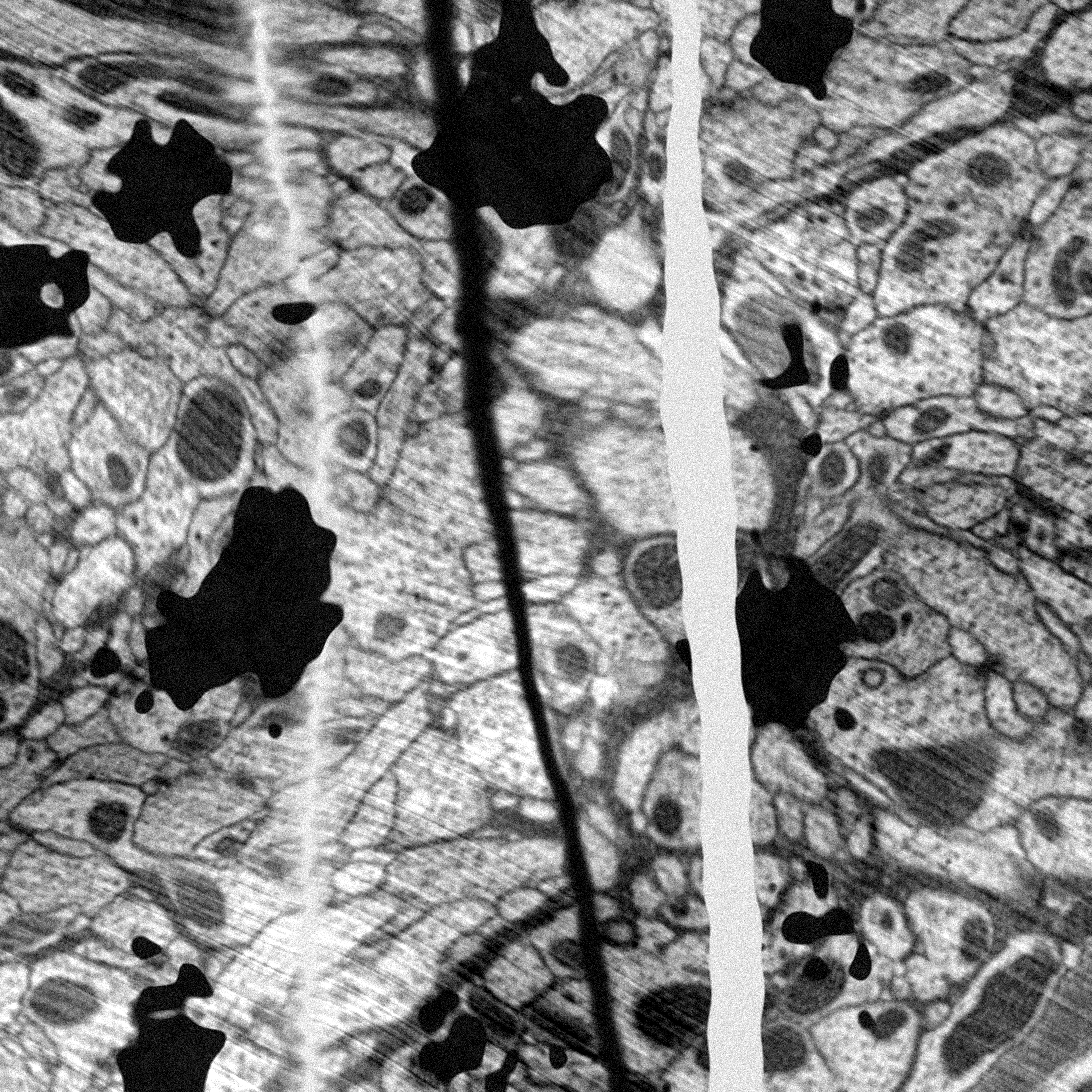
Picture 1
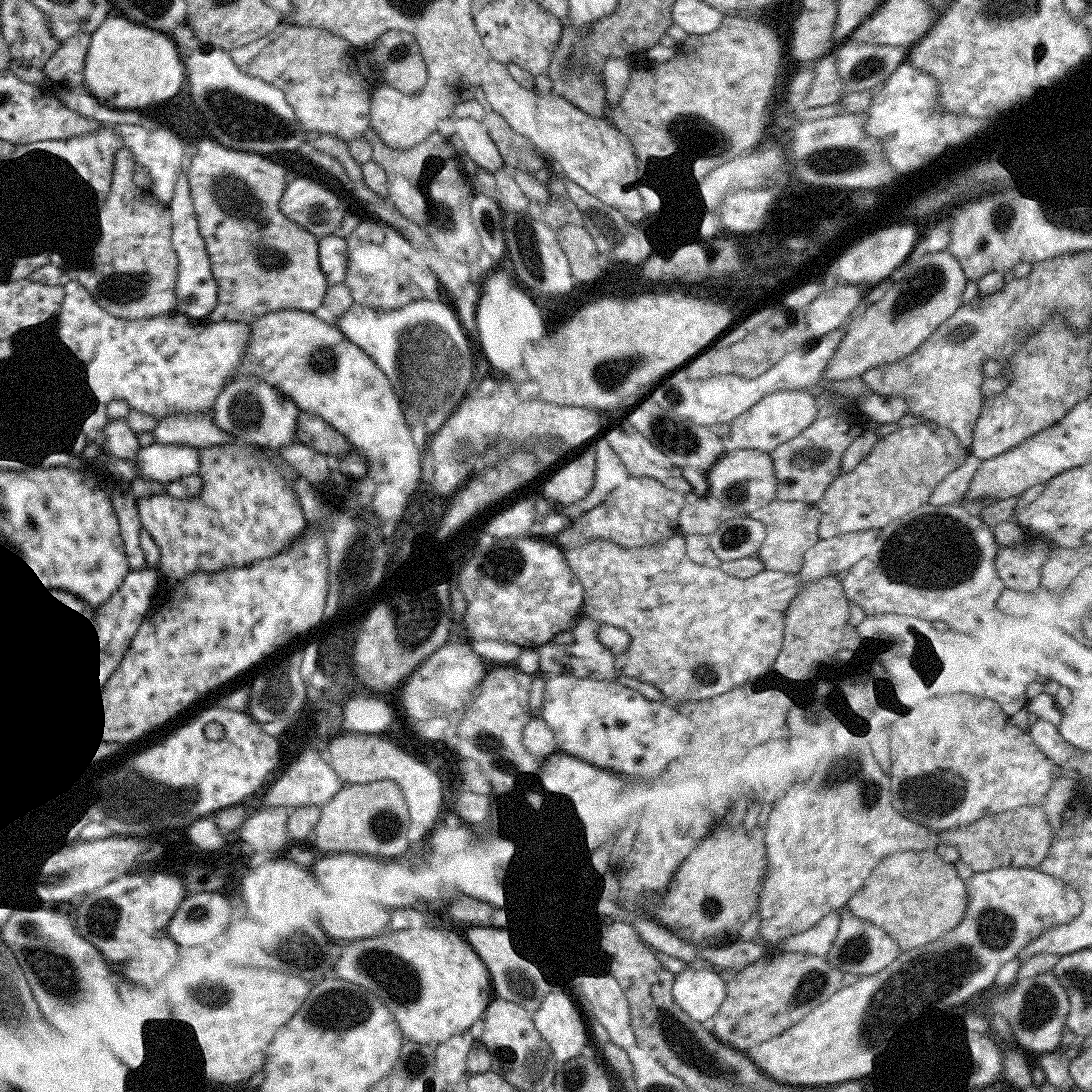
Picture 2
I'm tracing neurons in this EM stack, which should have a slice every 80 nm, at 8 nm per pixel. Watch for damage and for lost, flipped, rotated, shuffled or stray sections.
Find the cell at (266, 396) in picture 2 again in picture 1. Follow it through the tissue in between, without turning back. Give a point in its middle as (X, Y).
(939, 416)

